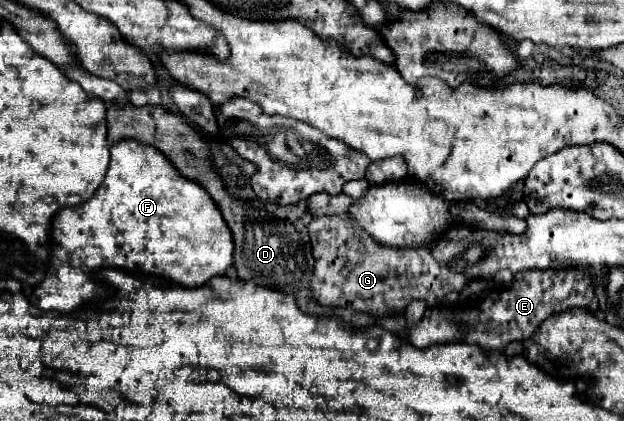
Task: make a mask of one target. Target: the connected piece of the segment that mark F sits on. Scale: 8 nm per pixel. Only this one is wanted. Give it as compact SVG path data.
M122 139L118 141L116 145L110 147L110 167L108 167L108 173L104 177L104 183L96 189L96 193L82 205L76 205L76 207L66 207L66 209L60 209L58 211L58 229L56 229L56 223L54 223L54 233L50 235L50 245L52 245L52 253L50 253L50 263L48 263L48 275L44 277L42 283L38 283L30 295L30 303L34 307L38 307L40 311L70 311L78 305L84 305L84 301L92 301L92 299L100 299L104 297L104 291L102 289L92 289L90 287L90 273L94 273L96 269L132 269L132 271L138 271L140 275L152 275L152 277L162 277L166 281L172 281L176 285L182 285L182 287L198 287L202 285L204 281L210 281L212 277L216 275L224 275L226 269L232 265L232 233L230 229L224 225L224 219L220 215L220 209L218 205L212 201L212 197L208 195L208 191L198 185L194 179L188 179L184 175L180 175L180 171L168 161L168 157L152 147L152 145L144 145L136 139Z

